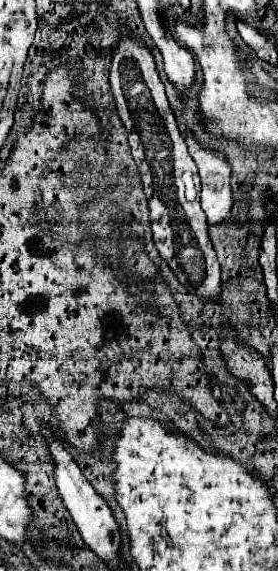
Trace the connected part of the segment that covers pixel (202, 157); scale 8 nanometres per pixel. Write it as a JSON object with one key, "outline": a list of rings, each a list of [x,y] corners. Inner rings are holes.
{"outline":[[[186,136],[188,152],[198,166],[198,174],[202,178],[202,210],[208,218],[208,224],[216,224],[228,220],[232,208],[232,190],[230,190],[230,164],[210,152],[204,150],[192,136]]]}

